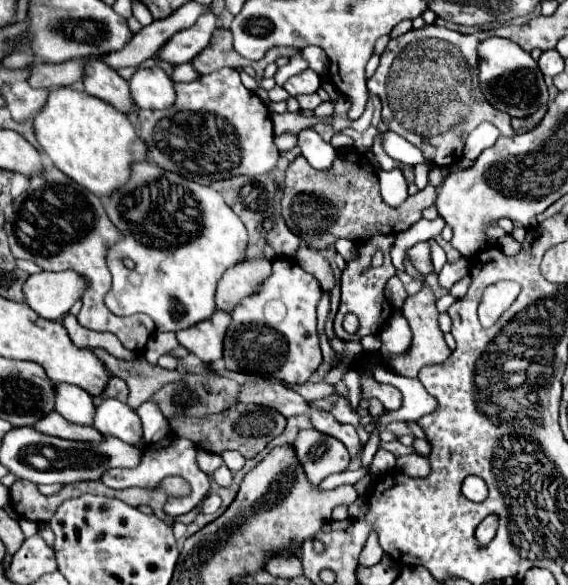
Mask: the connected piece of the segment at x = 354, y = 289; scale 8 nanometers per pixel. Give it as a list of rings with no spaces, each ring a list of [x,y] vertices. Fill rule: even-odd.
[[[375,236],[371,238],[369,242],[361,244],[359,246],[359,252],[361,252],[361,258],[357,260],[351,260],[347,264],[347,268],[343,270],[343,276],[341,276],[341,306],[339,306],[339,312],[335,316],[335,334],[341,338],[341,340],[359,340],[367,334],[379,334],[379,330],[383,328],[383,324],[387,322],[387,318],[391,316],[393,312],[393,306],[389,304],[389,300],[383,296],[383,286],[385,282],[395,274],[395,266],[391,264],[391,258],[389,258],[389,250],[391,250],[391,244],[393,244],[393,236]],[[381,250],[383,252],[383,264],[381,266],[373,266],[371,260],[373,260],[373,254]],[[347,314],[355,314],[361,322],[361,328],[355,336],[349,336],[345,330],[343,330],[343,320]]]

